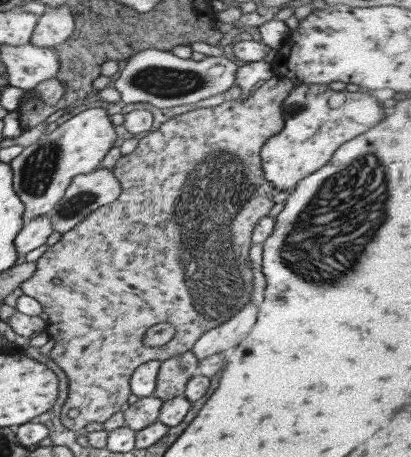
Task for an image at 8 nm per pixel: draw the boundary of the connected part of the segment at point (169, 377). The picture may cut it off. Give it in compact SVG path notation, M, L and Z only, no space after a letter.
M193 351L161 361L154 396L164 401L183 397L190 378L198 372L198 358Z

